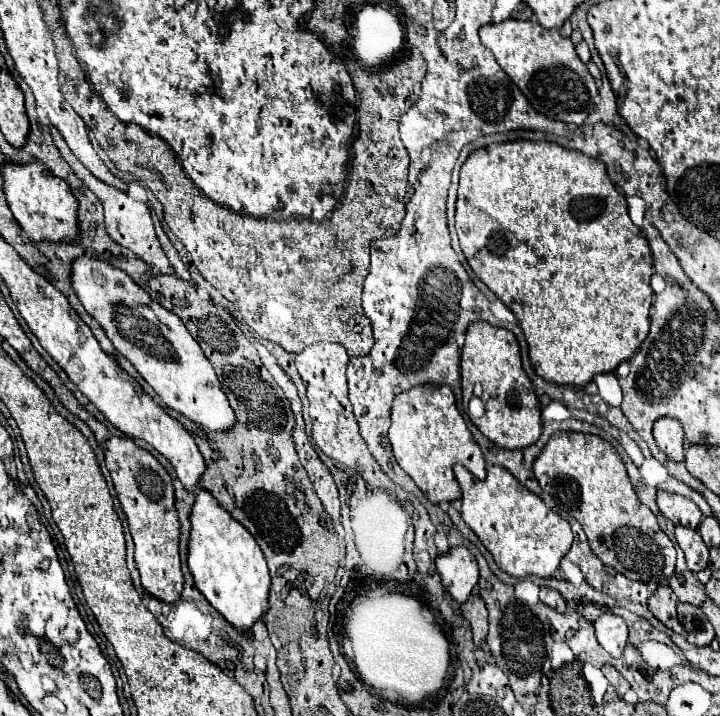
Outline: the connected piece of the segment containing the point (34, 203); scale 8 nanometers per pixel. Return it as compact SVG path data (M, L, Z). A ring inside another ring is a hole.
M39 161L29 165L3 165L5 177L5 197L13 217L19 227L27 233L27 237L35 243L51 241L51 243L79 243L79 221L77 221L77 199L73 197L67 183L59 181L59 177L51 177Z

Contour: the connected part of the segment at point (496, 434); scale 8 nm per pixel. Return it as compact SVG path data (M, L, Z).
M471 323L465 333L461 375L463 375L463 407L467 407L469 399L473 397L475 383L483 385L481 401L485 403L485 415L475 419L473 423L487 439L507 449L525 449L539 441L543 433L541 407L537 395L533 395L535 387L531 379L523 371L519 343L511 331L487 323Z

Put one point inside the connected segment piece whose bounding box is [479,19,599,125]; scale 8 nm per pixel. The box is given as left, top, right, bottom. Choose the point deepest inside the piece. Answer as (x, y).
(544, 64)

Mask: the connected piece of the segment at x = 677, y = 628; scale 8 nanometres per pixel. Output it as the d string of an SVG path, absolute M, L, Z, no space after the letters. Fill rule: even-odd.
M659 585L657 591L649 597L649 611L671 631L683 633L675 607L677 607L677 595L667 585Z

